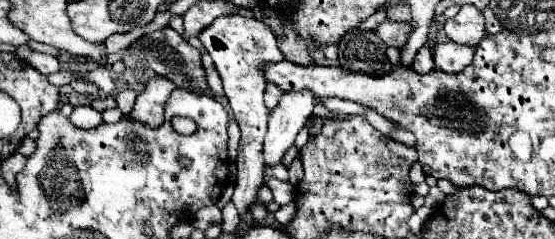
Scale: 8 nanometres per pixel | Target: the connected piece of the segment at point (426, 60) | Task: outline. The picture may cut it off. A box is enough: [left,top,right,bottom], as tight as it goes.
[412,46,434,72]

